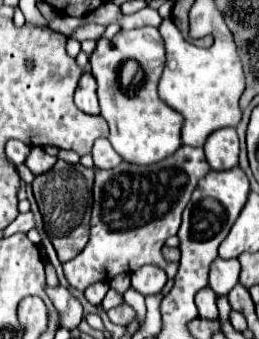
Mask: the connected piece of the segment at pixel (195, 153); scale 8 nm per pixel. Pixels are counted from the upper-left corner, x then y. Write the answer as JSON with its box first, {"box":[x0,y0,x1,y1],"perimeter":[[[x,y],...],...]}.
{"box":[62,145,210,291],"perimeter":[[[182,145],[174,155],[166,157],[164,161],[158,161],[152,165],[120,163],[116,169],[110,169],[110,171],[94,169],[94,205],[92,205],[92,219],[90,219],[90,239],[86,247],[82,249],[82,253],[78,253],[74,259],[62,265],[66,281],[74,289],[84,291],[92,283],[110,281],[112,277],[120,273],[134,273],[136,269],[144,265],[156,265],[168,275],[168,279],[172,279],[174,273],[178,271],[178,265],[164,261],[160,249],[168,237],[176,235],[182,211],[186,203],[190,201],[190,195],[198,185],[198,179],[204,177],[208,171],[210,171],[210,165],[206,163],[204,149],[186,147],[186,145]]]}

